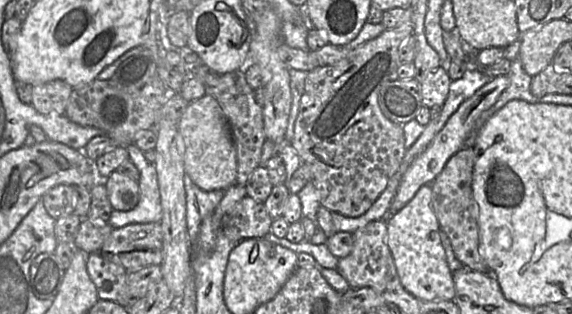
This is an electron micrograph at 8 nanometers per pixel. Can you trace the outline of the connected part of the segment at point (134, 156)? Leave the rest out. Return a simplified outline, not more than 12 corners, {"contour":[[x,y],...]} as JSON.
{"contour":[[134,144],[126,148],[140,176],[139,202],[112,211],[115,228],[160,222],[162,203],[154,164]]}

